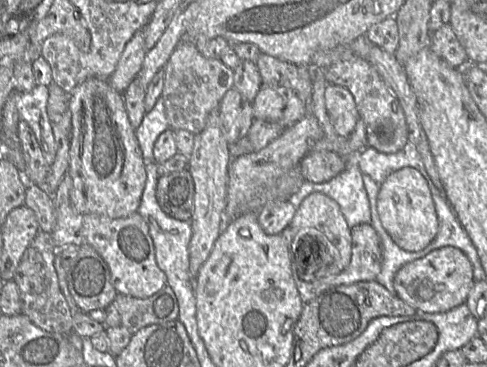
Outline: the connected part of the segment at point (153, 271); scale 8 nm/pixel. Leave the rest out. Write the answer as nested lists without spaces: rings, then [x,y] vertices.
[[[138,212],[117,219],[98,214],[83,215],[83,239],[106,262],[110,282],[117,293],[145,299],[167,286],[166,275],[156,263],[155,249],[147,224]]]

